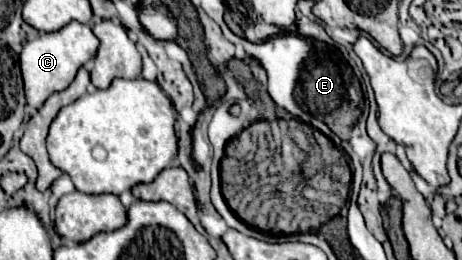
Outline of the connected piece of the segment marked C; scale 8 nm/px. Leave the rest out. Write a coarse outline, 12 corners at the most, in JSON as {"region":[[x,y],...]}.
{"region":[[70,22],[20,52],[28,104],[66,90],[98,50],[90,26]]}

